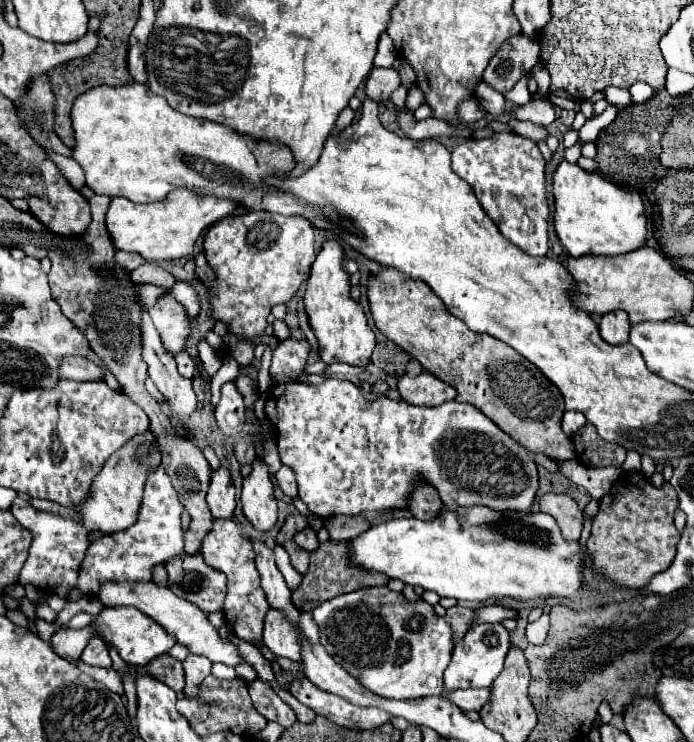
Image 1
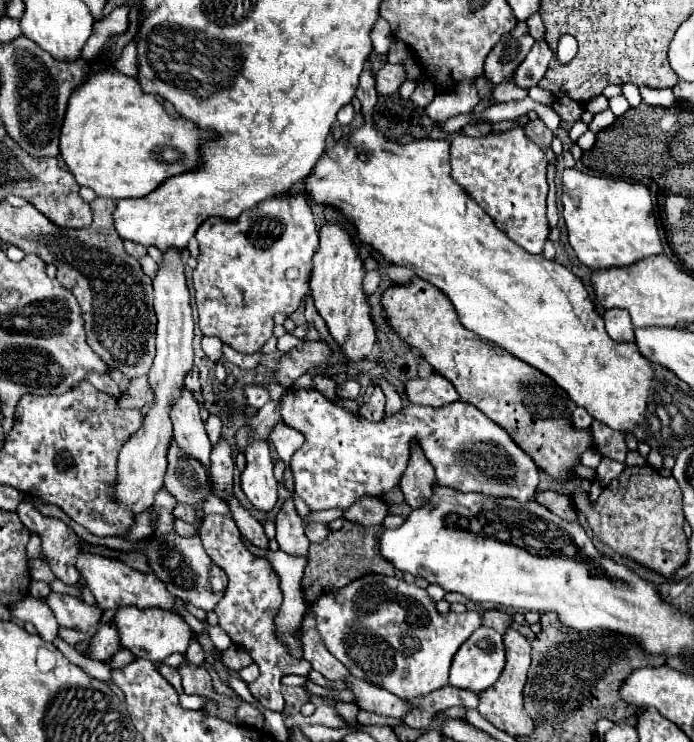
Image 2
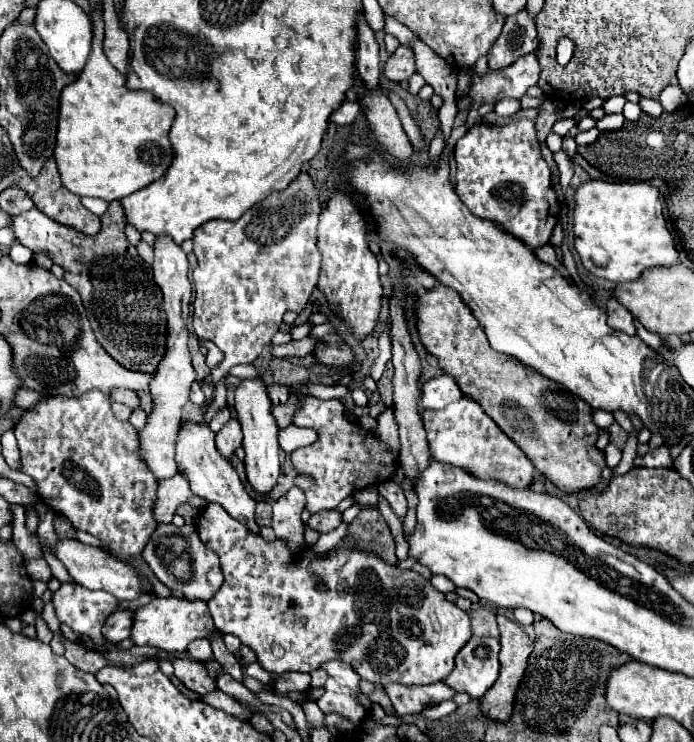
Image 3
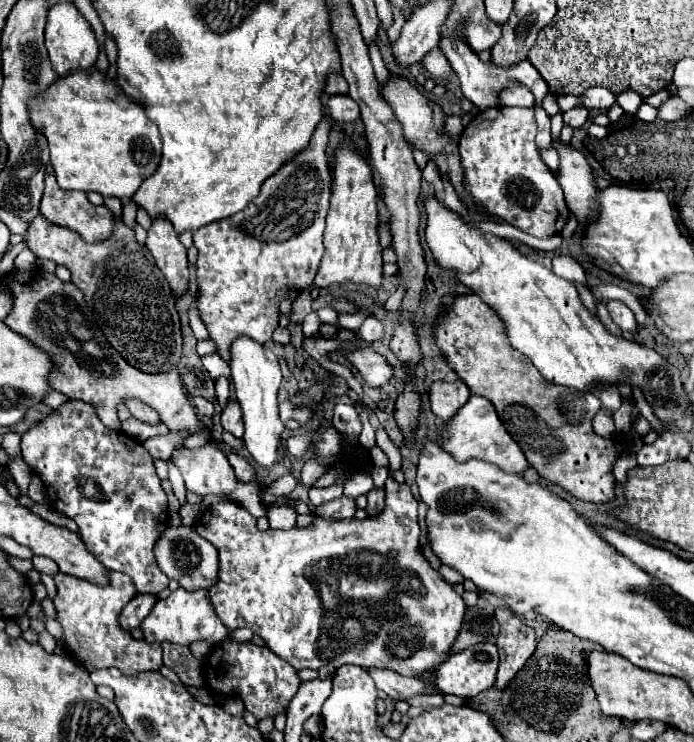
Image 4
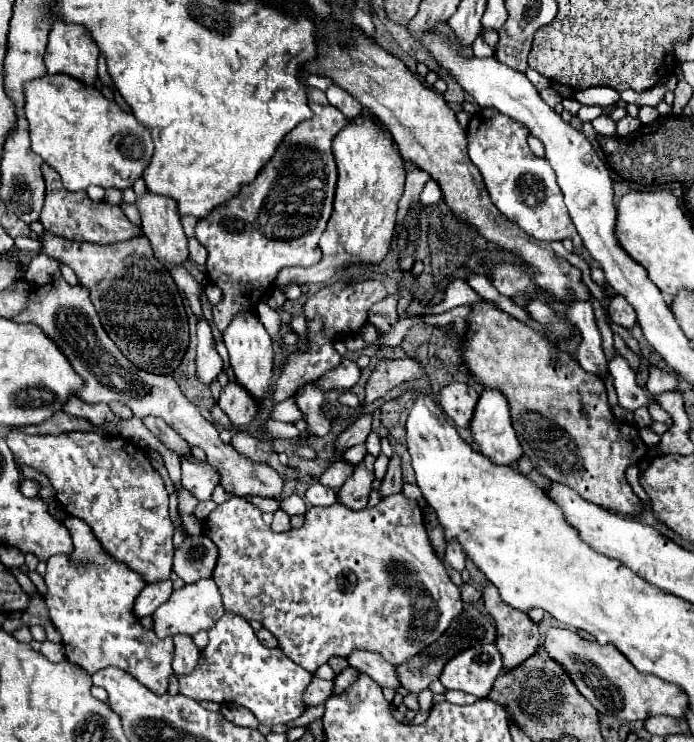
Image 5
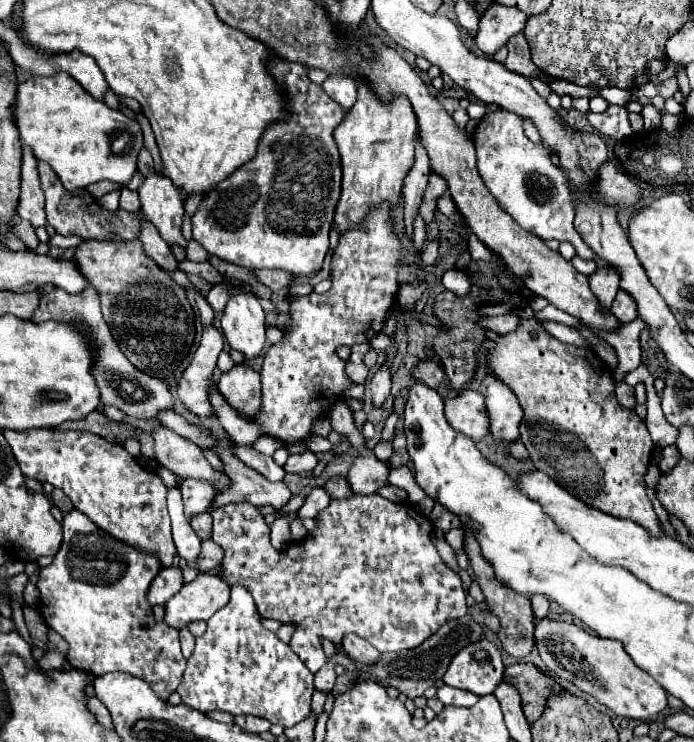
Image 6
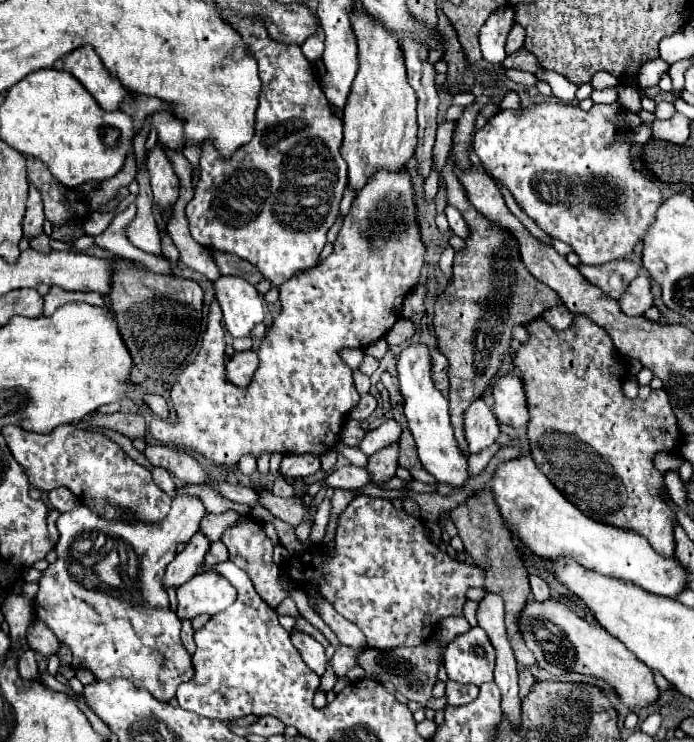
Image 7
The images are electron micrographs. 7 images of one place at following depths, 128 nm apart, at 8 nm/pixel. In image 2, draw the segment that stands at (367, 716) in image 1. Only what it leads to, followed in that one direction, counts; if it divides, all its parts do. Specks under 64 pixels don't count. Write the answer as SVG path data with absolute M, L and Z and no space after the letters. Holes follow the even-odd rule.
M338 702L336 710L344 716L346 722L354 722L356 720L356 704L354 702Z

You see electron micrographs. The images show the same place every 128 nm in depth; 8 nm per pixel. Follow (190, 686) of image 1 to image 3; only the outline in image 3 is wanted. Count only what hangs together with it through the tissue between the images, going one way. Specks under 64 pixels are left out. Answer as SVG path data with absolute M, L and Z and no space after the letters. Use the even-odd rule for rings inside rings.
M196 640L188 646L188 652L194 660L200 660L200 662L208 662L208 660L214 660L212 656L212 648L210 648L210 642L208 640Z

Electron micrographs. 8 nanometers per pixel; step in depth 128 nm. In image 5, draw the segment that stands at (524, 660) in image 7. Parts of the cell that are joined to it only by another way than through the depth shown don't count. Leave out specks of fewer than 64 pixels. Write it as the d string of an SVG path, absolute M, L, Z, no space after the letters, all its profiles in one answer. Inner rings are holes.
M492 582L484 584L482 598L488 614L496 622L496 630L498 630L496 646L502 654L504 668L510 670L536 652L536 646L540 642L538 626L528 618L526 612L520 612L504 604Z

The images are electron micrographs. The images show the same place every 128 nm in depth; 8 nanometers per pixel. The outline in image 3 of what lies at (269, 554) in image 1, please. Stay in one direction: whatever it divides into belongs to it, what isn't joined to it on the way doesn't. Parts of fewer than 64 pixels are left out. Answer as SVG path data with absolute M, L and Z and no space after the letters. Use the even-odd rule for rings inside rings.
M184 422L182 424L182 432L176 440L176 462L178 468L182 470L182 474L188 478L190 482L190 490L196 496L206 498L208 502L218 502L222 504L232 518L240 520L242 524L246 524L252 532L258 532L258 524L254 522L254 508L256 508L256 500L248 494L246 484L240 480L240 476L236 474L236 470L232 468L232 464L228 460L224 460L224 456L220 456L216 442L214 442L214 432L198 422Z

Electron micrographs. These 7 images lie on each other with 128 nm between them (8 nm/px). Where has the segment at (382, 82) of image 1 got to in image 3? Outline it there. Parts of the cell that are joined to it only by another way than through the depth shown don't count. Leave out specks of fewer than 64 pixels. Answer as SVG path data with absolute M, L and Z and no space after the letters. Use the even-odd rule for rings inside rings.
M400 46L386 62L384 74L394 82L406 82L416 72L416 60L412 46Z

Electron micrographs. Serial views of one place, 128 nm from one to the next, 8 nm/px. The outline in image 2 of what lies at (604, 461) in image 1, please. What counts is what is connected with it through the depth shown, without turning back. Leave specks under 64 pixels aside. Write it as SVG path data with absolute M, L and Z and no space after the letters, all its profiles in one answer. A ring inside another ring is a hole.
M598 420L592 422L590 430L592 430L592 436L594 436L594 448L598 448L598 452L602 456L608 456L608 458L618 460L618 462L626 460L628 446L624 442L622 432L612 432L612 428L608 428L606 424L600 424Z

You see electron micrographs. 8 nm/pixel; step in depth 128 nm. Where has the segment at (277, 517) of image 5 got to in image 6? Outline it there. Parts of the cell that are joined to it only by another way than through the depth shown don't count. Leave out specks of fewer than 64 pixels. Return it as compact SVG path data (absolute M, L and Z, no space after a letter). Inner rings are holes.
M276 518L272 524L272 546L276 550L282 550L290 542L290 524L286 518Z

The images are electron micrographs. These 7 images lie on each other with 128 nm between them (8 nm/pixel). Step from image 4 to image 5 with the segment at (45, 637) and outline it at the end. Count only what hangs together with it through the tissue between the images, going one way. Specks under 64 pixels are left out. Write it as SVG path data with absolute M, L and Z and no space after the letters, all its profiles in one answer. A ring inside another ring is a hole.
M48 640L42 642L42 648L40 648L42 656L48 658L50 662L62 662L64 660L64 650L62 650L62 644L52 644Z

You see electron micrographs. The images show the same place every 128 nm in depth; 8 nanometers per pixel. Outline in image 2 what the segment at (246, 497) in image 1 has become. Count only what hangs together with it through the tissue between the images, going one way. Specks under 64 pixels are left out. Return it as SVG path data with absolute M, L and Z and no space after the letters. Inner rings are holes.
M250 438L244 448L244 456L246 468L242 472L242 490L256 508L270 510L278 500L278 482L274 478L270 442L262 438Z

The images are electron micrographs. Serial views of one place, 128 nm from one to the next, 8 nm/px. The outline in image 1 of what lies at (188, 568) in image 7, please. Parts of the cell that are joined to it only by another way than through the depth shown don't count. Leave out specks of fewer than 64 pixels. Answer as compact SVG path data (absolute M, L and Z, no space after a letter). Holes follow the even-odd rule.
M100 636L90 638L88 646L86 646L84 652L82 652L82 660L84 660L86 664L92 664L92 666L102 666L102 668L112 666L112 660L110 660L110 656L108 656L108 648L106 648L106 644L100 640Z

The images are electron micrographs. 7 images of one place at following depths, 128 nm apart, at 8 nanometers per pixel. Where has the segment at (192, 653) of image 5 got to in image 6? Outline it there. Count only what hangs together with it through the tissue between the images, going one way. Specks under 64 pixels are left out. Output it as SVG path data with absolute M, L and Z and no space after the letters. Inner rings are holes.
M188 628L180 630L180 642L182 642L182 654L184 654L186 658L190 658L192 650L194 650L194 636L190 634Z

